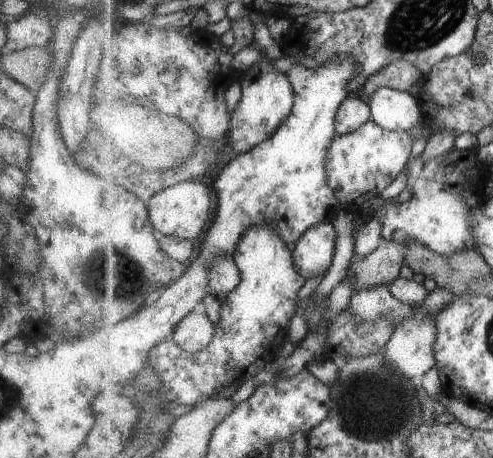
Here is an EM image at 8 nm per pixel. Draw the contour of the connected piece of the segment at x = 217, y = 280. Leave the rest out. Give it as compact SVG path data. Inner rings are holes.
M234 257L216 259L210 269L210 286L217 298L233 293L242 282L241 270Z

